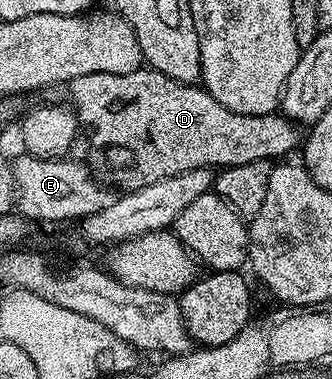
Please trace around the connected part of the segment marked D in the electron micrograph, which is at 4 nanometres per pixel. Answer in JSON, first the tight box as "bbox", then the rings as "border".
{"bbox":[67,68,294,192],"border":[[[142,68],[135,72],[127,72],[126,74],[92,74],[91,76],[79,76],[75,80],[67,83],[69,90],[69,102],[74,114],[77,116],[77,125],[89,137],[89,158],[87,157],[87,165],[94,175],[102,183],[118,186],[118,191],[128,192],[130,190],[138,190],[139,188],[147,188],[147,184],[155,184],[159,180],[163,180],[167,176],[175,176],[182,174],[188,170],[195,168],[224,168],[226,166],[238,166],[239,164],[251,164],[252,162],[268,162],[270,160],[281,160],[284,154],[289,154],[293,150],[293,130],[294,123],[280,113],[271,114],[236,114],[227,108],[223,108],[223,104],[219,104],[219,100],[215,100],[209,95],[208,90],[200,85],[184,86],[182,82],[171,80],[171,76],[163,76],[163,72],[152,68]]]}

